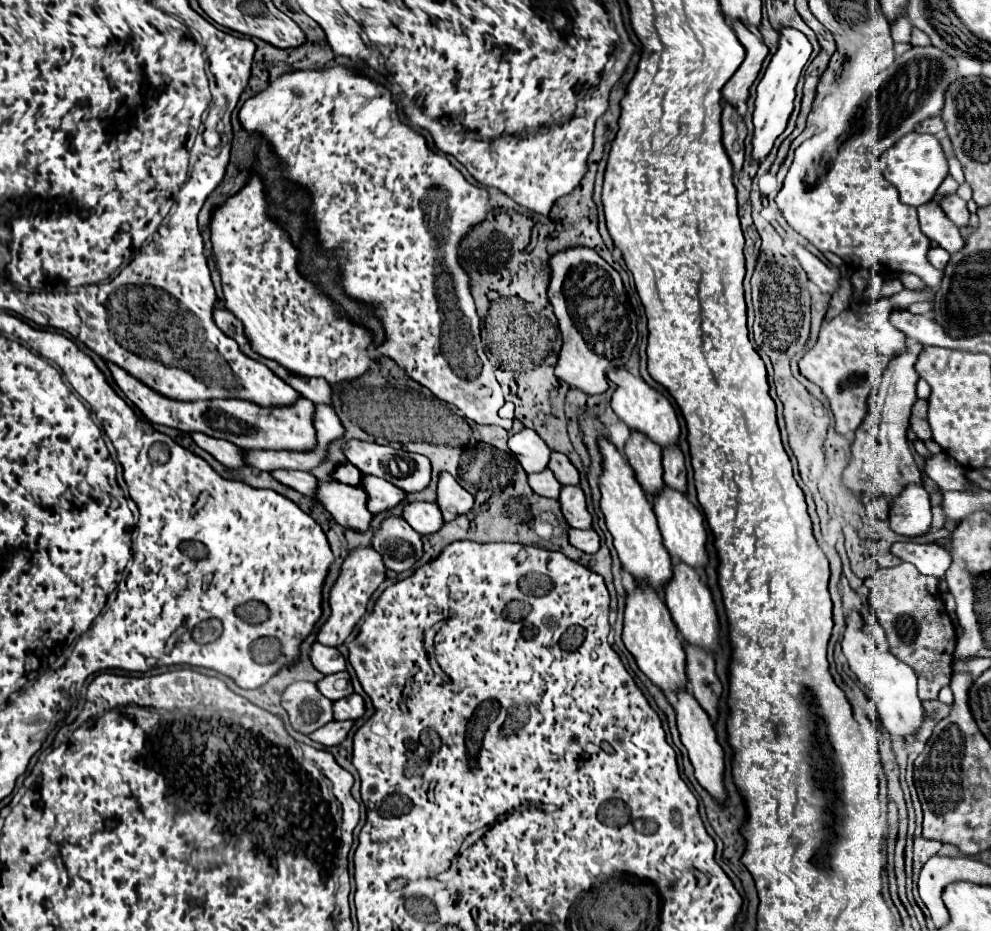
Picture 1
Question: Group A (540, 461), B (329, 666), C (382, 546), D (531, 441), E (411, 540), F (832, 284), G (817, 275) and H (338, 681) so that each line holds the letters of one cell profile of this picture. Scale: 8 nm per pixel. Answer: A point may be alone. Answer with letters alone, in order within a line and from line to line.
A D
B
C E
F G
H

